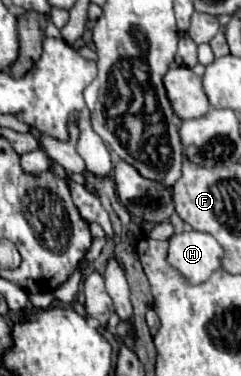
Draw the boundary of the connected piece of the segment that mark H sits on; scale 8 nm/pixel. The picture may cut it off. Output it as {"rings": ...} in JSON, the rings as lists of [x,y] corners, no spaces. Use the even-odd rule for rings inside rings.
{"rings":[[[180,232],[168,240],[168,264],[176,268],[188,284],[200,284],[220,268],[224,250],[210,234]]]}

